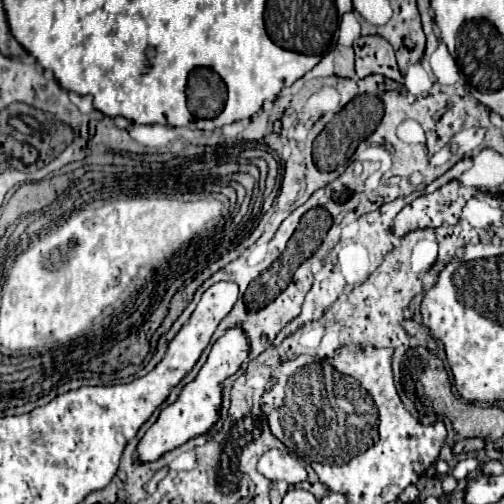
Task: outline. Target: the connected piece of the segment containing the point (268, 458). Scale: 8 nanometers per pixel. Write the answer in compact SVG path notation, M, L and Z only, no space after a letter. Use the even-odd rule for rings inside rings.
M280 449L266 451L258 461L258 471L272 483L286 481L288 485L296 485L306 479L305 463L296 454Z

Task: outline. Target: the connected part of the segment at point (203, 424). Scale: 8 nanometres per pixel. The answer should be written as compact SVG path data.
M240 327L228 329L226 335L212 345L212 349L208 353L208 359L206 359L204 367L198 371L196 379L190 381L188 385L184 385L184 389L178 395L176 403L162 409L158 421L148 429L148 433L138 443L136 453L138 453L140 461L154 461L156 457L162 457L166 451L186 443L188 439L210 431L210 427L218 419L220 383L240 369L242 361L246 359L246 351L248 351L248 339L246 339L246 335L244 335L244 331Z

